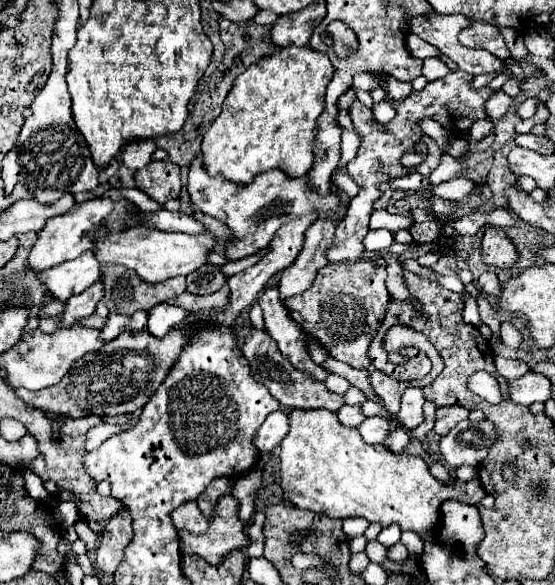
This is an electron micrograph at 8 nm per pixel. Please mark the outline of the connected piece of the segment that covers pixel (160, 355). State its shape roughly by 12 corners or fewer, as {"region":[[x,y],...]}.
{"region":[[190,327],[122,333],[58,385],[16,395],[50,417],[134,413]]}

